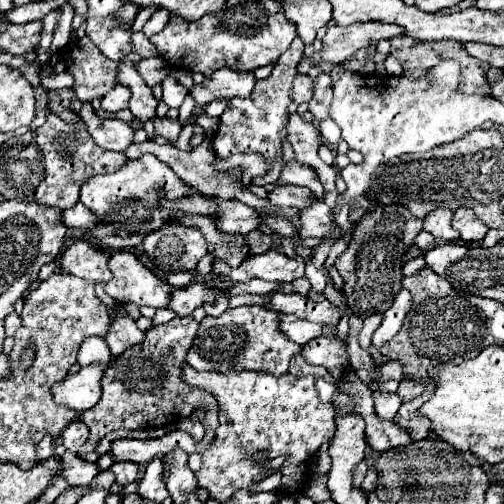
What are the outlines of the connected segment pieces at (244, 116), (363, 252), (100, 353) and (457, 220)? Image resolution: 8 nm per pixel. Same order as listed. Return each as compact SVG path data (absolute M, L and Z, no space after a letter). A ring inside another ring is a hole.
M296 36L292 40L290 48L276 62L272 74L264 80L258 80L256 88L252 90L252 94L248 98L228 100L226 110L220 116L218 132L212 138L212 148L216 152L216 158L228 158L230 154L238 154L238 152L258 152L268 162L274 160L276 152L282 146L280 128L286 124L286 116L288 116L286 106L292 102L290 100L292 80L296 76L296 68L298 68L298 62L302 56L304 56L304 42Z
M390 204L390 206L374 206L374 212L364 216L358 222L356 238L348 248L336 258L334 266L344 278L344 294L348 298L350 310L360 316L368 318L376 312L386 312L392 306L392 298L402 288L402 258L406 248L414 244L416 234L422 230L422 220L412 216L404 206Z
M94 336L94 338L86 338L80 346L80 352L78 352L78 364L80 366L88 366L92 362L110 362L112 360L112 354L106 346L106 340L100 338L100 336Z
M460 208L454 212L452 226L456 226L464 242L480 242L488 232L488 226L468 208Z

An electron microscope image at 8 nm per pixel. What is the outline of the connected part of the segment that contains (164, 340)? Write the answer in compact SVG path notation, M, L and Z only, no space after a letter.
M192 316L174 318L166 324L154 326L146 332L146 338L140 346L128 348L120 358L116 358L116 366L108 370L108 378L102 382L102 398L96 408L90 408L80 414L80 420L88 426L90 436L82 446L82 452L94 452L100 438L112 430L140 430L140 428L166 428L174 424L178 418L188 418L196 410L204 410L206 416L200 420L206 430L218 428L218 402L212 394L190 388L180 380L180 366L184 364L186 352L192 346L196 336L198 322Z

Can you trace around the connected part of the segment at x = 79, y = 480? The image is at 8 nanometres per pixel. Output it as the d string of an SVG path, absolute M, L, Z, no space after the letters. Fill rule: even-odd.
M68 450L62 454L60 464L62 464L60 474L64 476L64 480L70 486L88 486L96 478L96 474L100 472L94 462L86 462Z

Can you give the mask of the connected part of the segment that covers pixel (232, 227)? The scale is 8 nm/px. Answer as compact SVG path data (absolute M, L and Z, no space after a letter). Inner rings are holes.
M218 200L218 228L228 234L248 234L258 230L264 222L260 210L254 210L242 202Z

